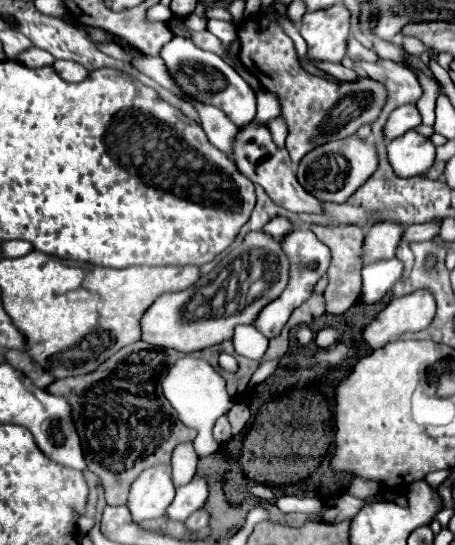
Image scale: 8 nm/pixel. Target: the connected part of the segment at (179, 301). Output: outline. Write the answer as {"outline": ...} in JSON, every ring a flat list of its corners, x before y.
{"outline":[[250,232,208,276,182,292,162,294,144,312,140,320,142,342,190,354,230,340,236,324,252,324,258,312,282,294,288,284,288,268,288,258,276,238,264,232]]}

